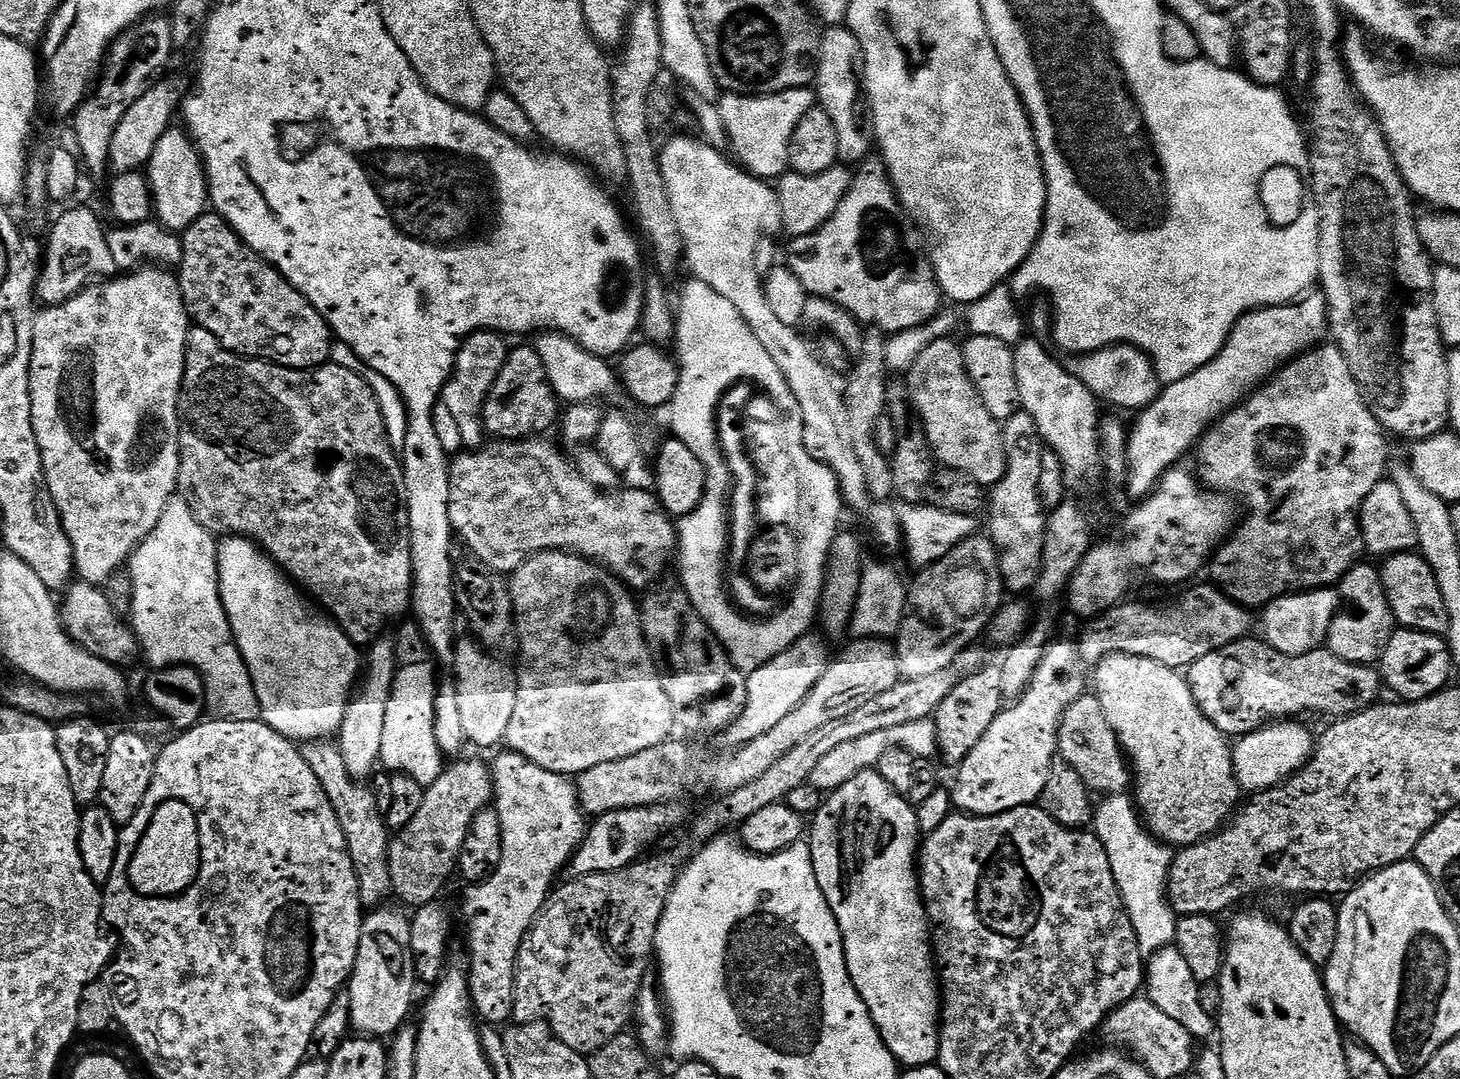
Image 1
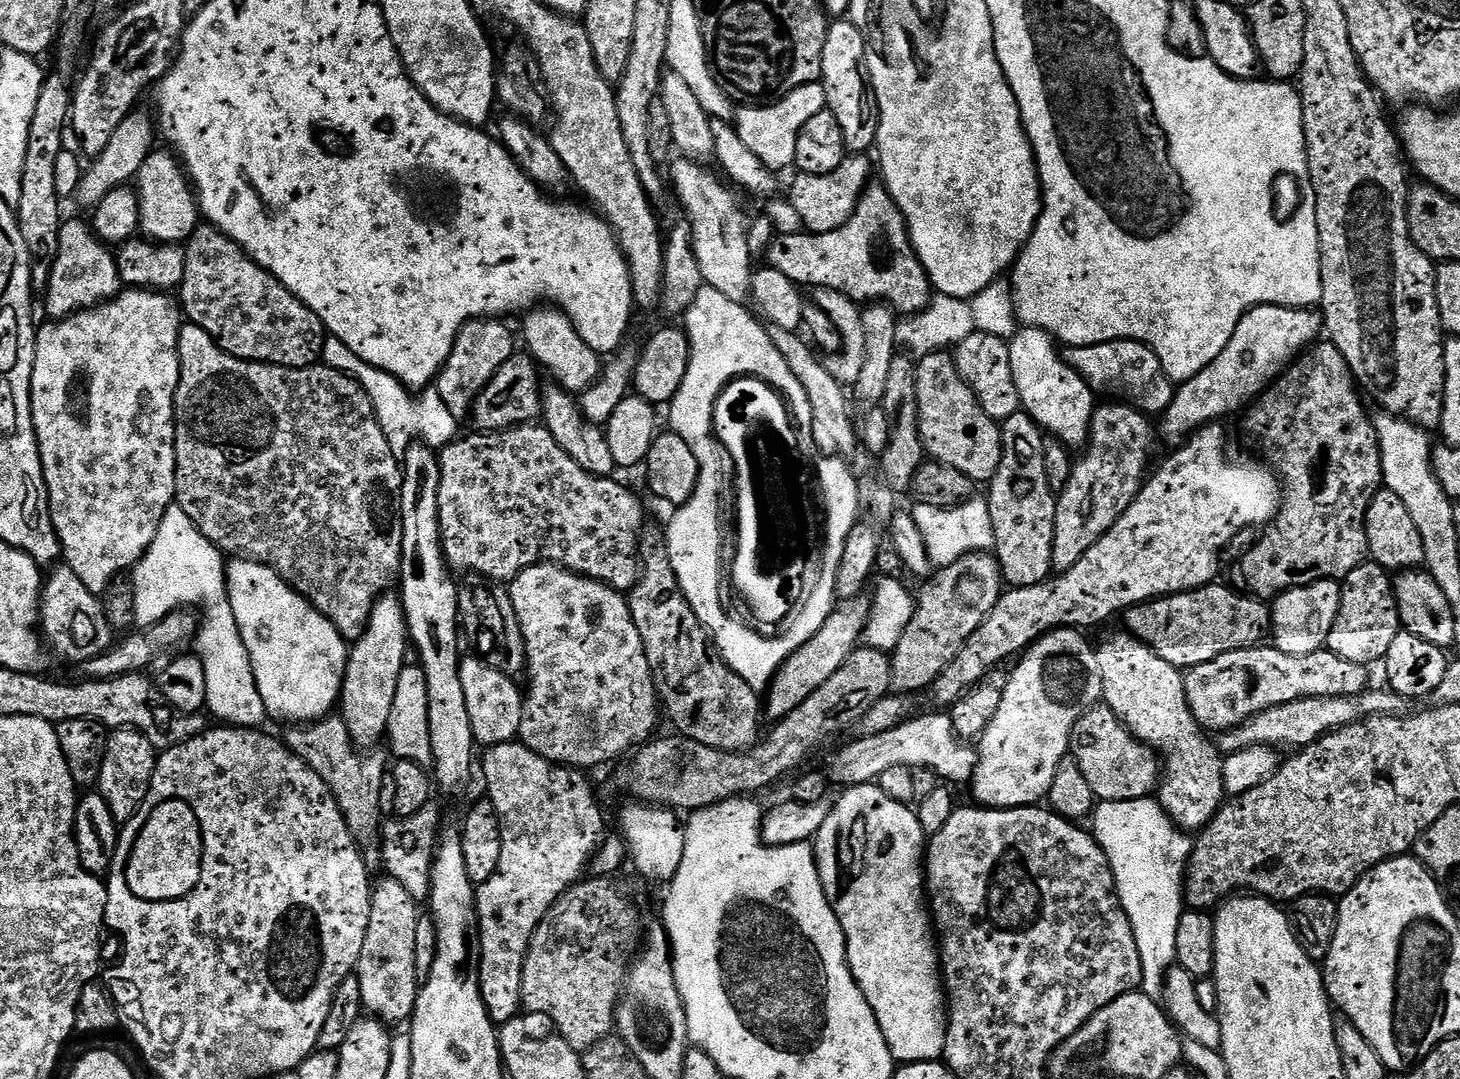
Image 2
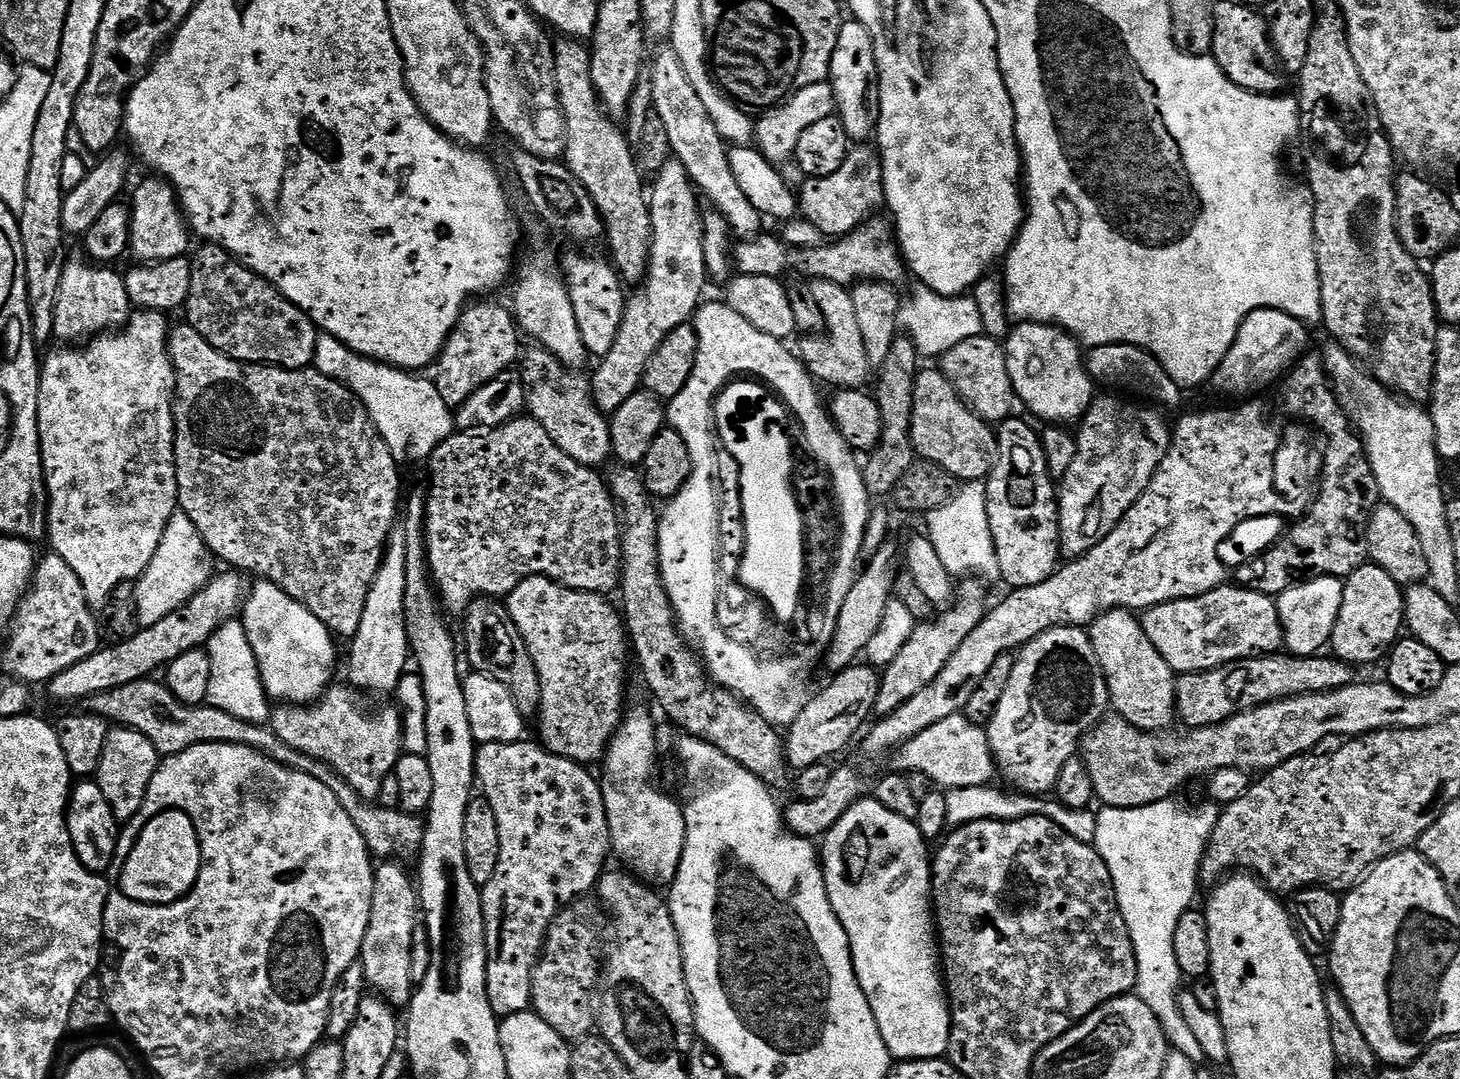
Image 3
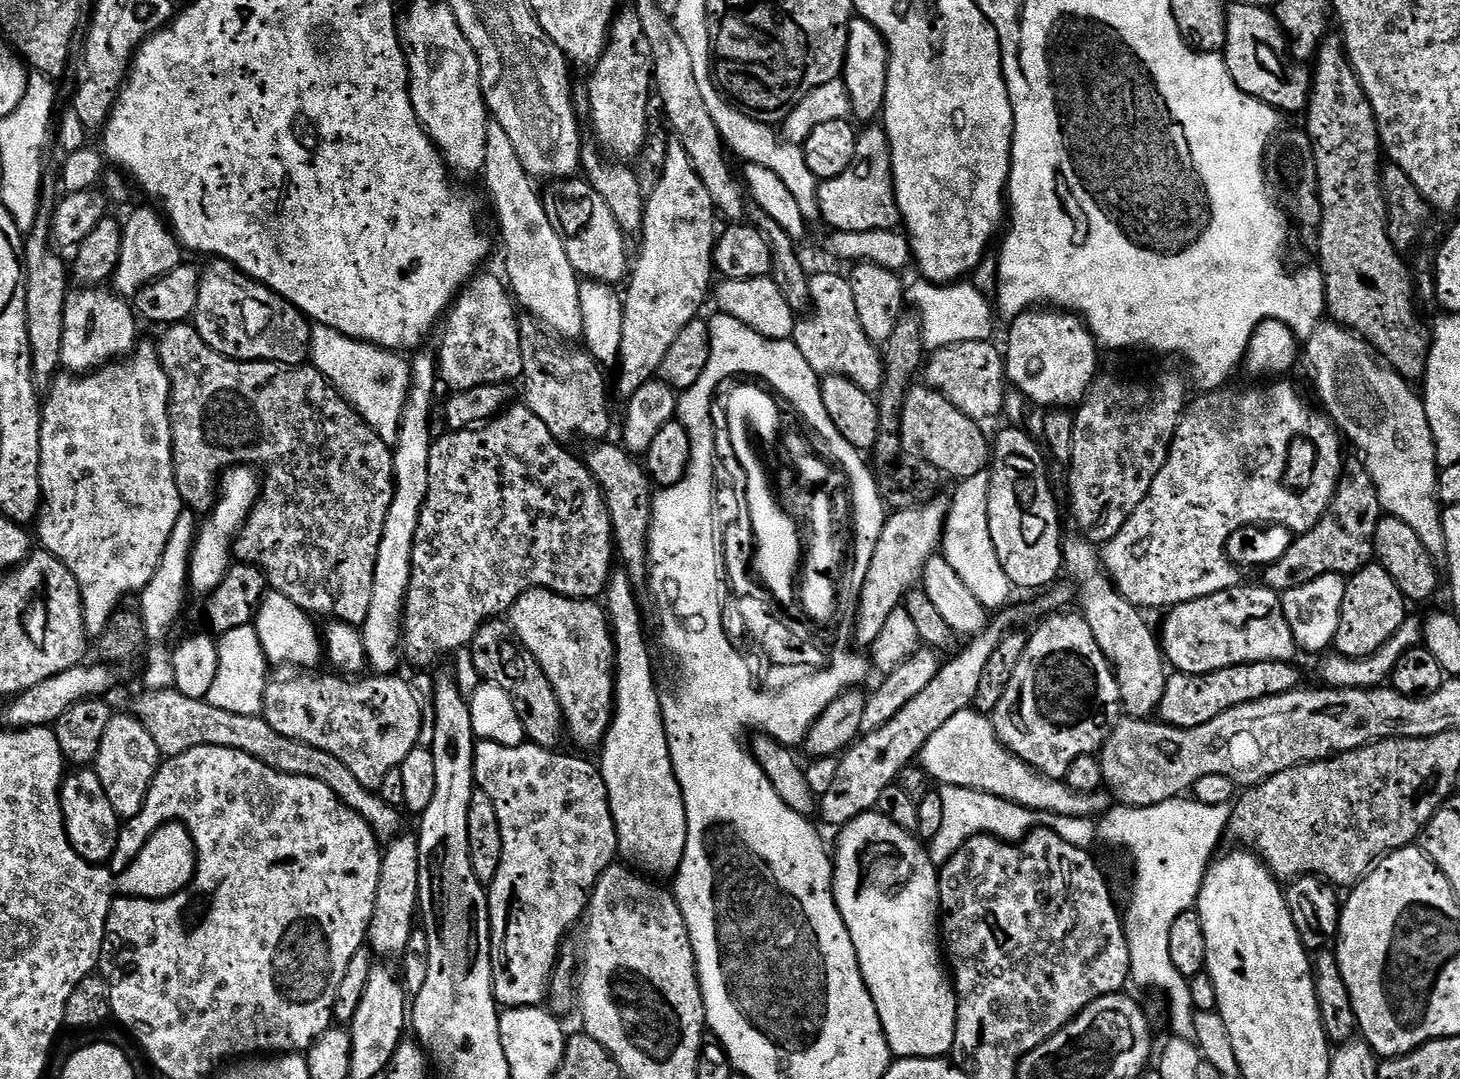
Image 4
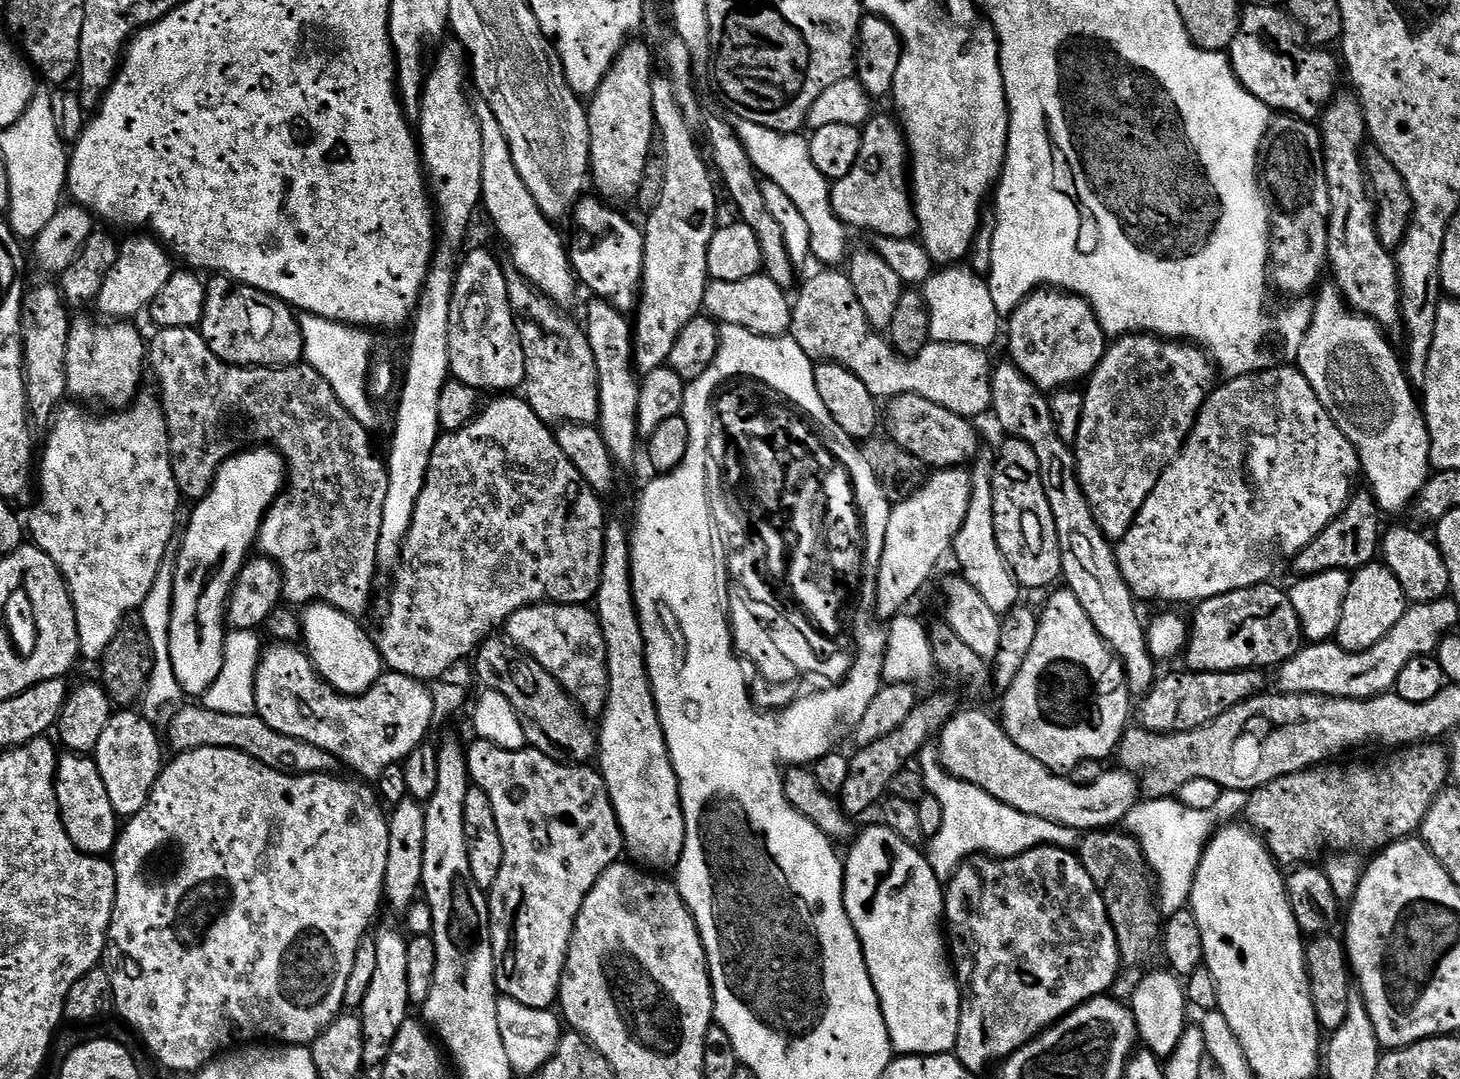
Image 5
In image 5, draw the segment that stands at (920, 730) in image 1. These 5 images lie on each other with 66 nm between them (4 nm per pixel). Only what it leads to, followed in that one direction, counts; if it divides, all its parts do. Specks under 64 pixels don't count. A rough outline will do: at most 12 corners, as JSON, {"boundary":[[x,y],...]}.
{"boundary":[[984,712],[940,729],[954,778],[1081,834],[1119,825],[1137,777],[1051,772]]}

